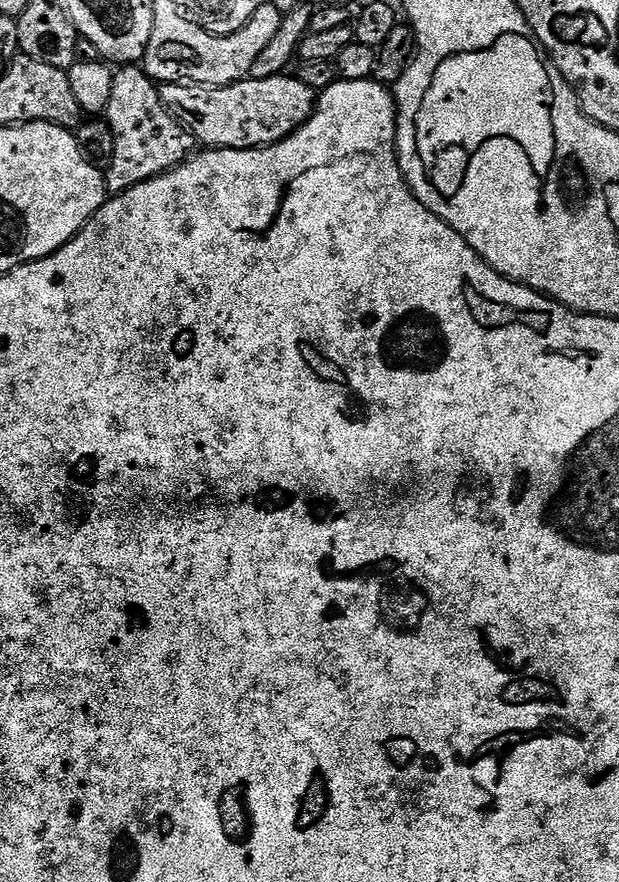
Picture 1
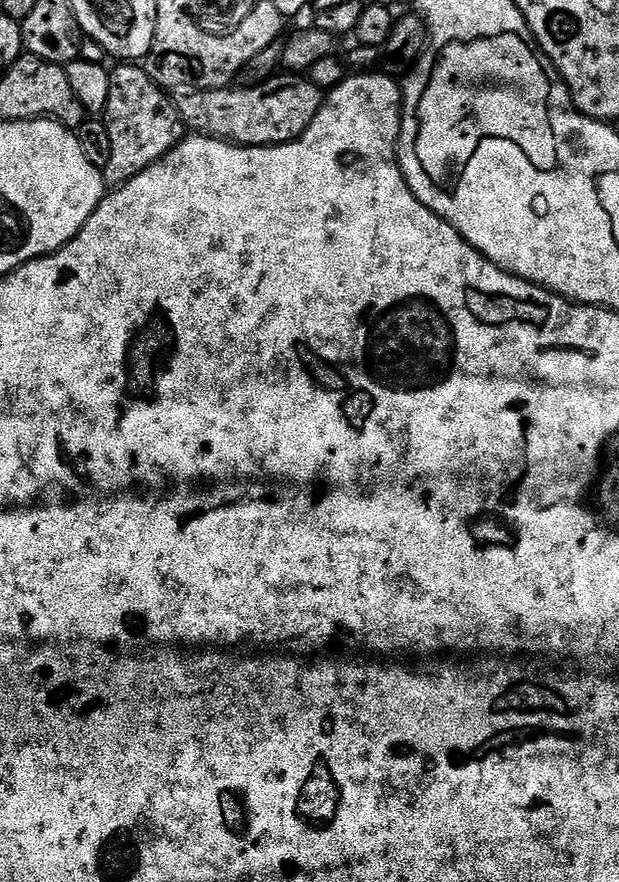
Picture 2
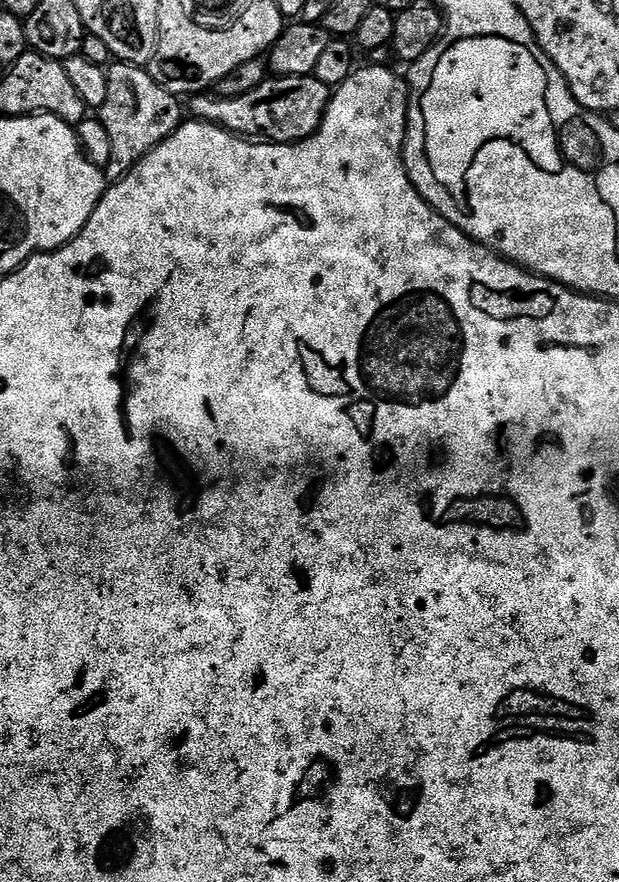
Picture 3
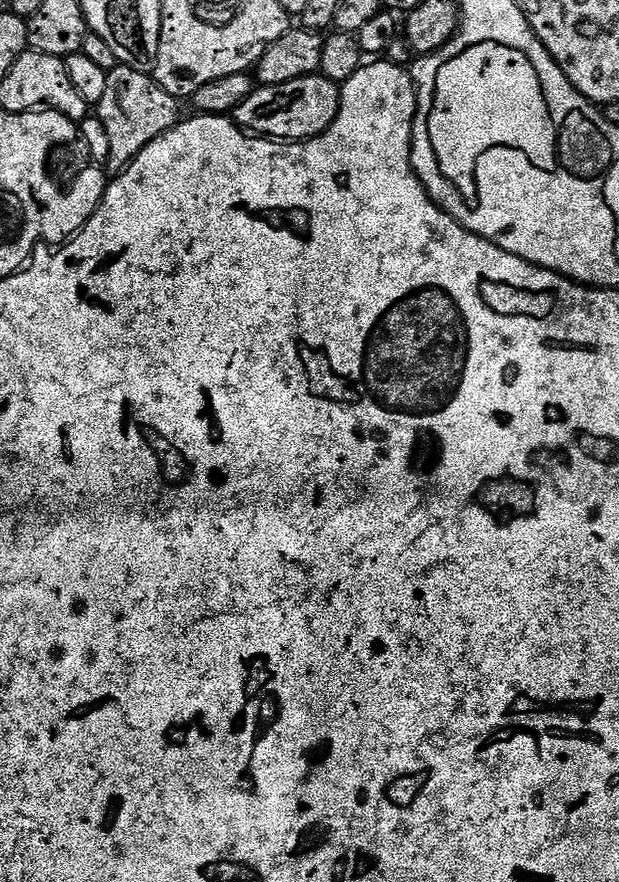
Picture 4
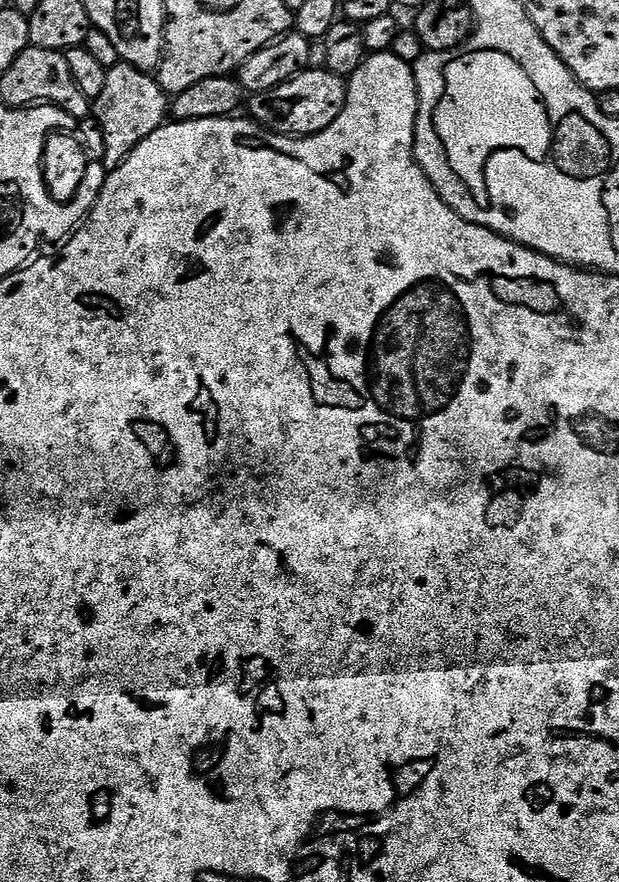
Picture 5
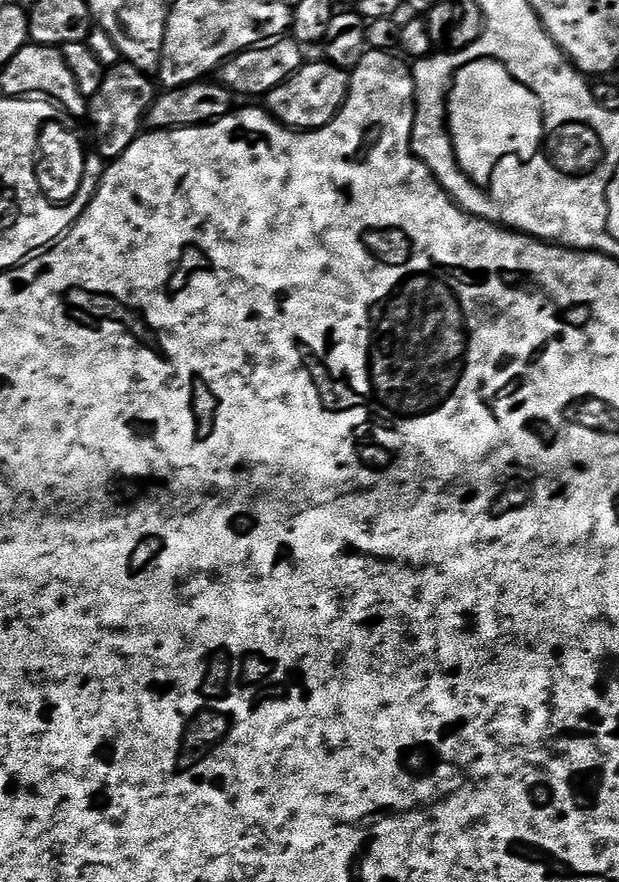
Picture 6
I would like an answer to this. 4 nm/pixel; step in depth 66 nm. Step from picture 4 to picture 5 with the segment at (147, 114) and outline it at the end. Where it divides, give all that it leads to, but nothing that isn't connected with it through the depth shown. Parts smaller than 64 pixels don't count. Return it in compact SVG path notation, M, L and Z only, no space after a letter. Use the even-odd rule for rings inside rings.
M126 63L108 69L102 94L91 101L90 116L101 128L105 143L103 165L105 169L117 168L154 130L165 124L170 116L170 96L162 90L155 75L143 72Z

